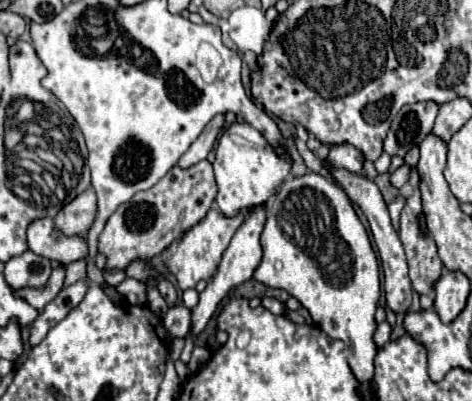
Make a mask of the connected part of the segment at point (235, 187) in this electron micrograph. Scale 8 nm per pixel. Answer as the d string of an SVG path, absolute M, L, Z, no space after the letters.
M235 122L231 128L227 128L217 144L215 154L217 158L213 162L213 168L219 186L217 204L223 214L237 214L239 210L265 204L269 196L277 190L277 186L281 186L285 178L291 174L289 158L279 158L275 150L267 146L265 138L247 122Z

